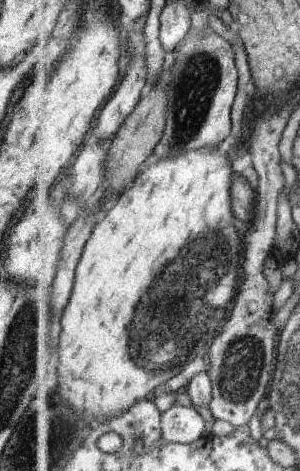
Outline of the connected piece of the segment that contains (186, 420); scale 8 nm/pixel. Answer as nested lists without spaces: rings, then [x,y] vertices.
[[[173,406],[162,414],[162,433],[167,441],[193,443],[209,433],[205,429],[205,419],[193,406]]]

